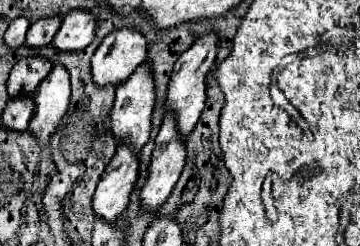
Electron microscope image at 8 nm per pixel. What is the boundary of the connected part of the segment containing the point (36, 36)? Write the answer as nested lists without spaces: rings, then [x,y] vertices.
[[[44,17],[44,21],[36,21],[30,25],[26,35],[26,45],[30,47],[42,47],[52,41],[56,31],[60,29],[62,17]]]

